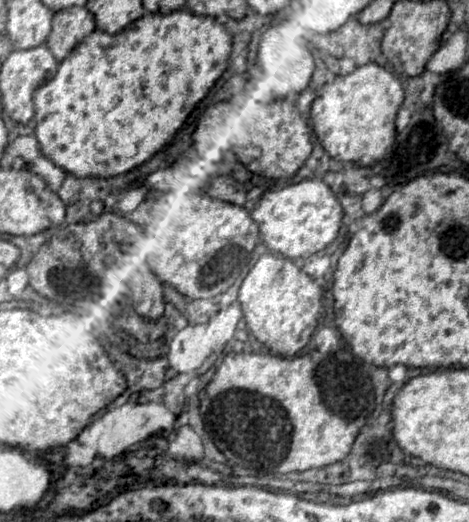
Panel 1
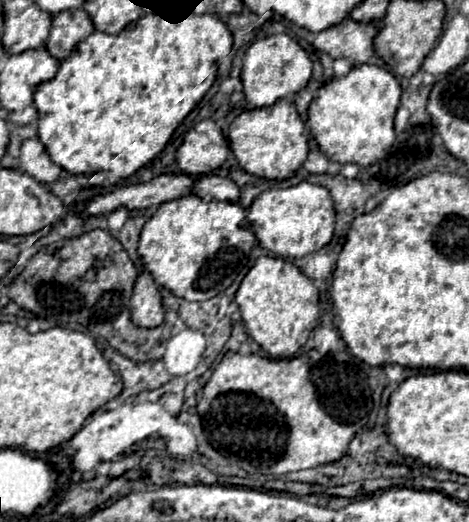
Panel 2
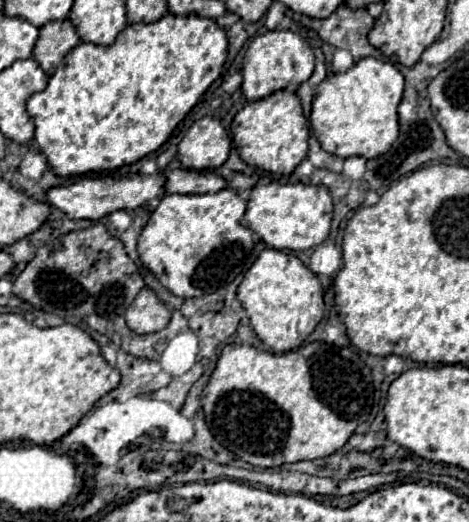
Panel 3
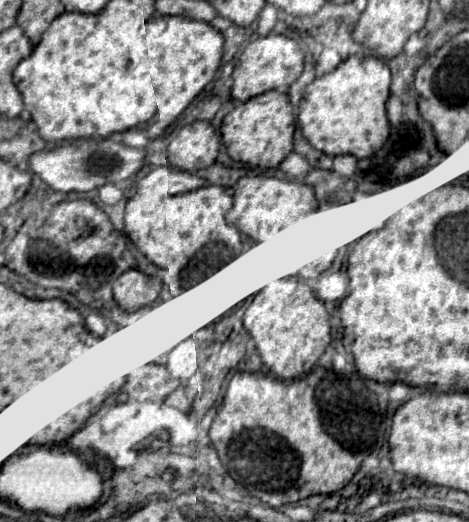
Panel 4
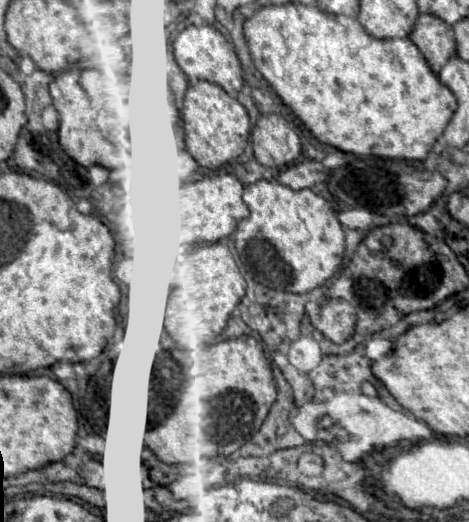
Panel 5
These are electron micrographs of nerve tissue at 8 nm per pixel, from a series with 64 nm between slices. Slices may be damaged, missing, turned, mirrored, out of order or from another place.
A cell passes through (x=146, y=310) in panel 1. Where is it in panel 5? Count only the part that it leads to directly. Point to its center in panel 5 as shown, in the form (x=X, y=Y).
(x=336, y=321)

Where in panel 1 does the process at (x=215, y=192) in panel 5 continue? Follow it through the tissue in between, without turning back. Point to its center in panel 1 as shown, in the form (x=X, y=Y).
(x=300, y=221)

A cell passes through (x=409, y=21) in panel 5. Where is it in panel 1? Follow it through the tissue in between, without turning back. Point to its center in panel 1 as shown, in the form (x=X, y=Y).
(x=115, y=1)

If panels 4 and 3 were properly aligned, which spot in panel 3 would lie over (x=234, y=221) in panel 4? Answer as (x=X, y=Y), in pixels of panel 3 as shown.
(x=245, y=226)

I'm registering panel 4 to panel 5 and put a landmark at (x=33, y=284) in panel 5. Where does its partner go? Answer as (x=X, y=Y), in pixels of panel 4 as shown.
(x=425, y=303)

